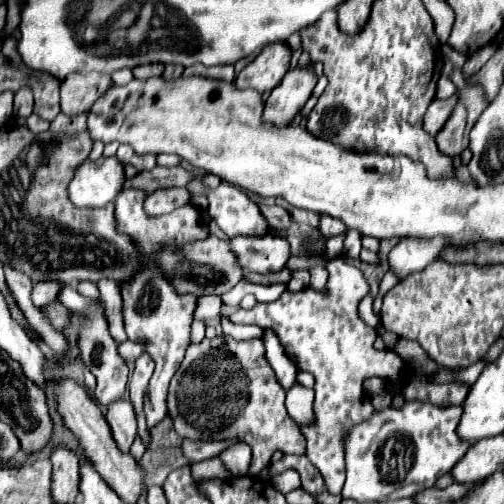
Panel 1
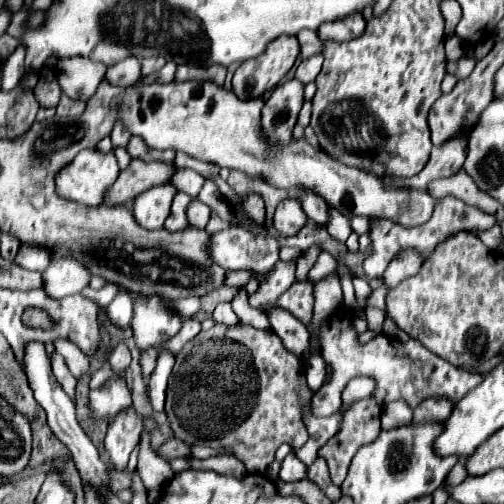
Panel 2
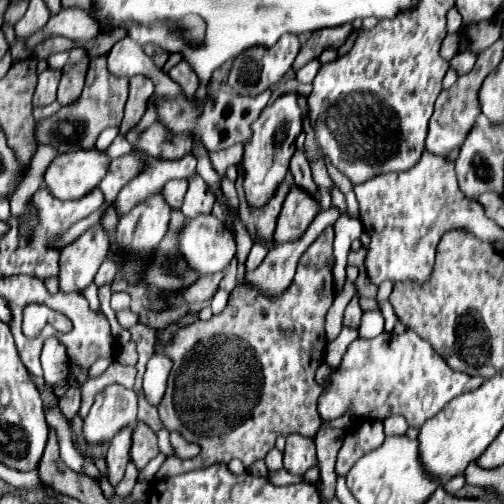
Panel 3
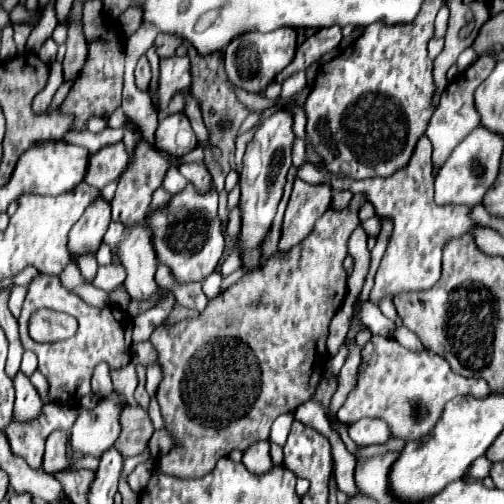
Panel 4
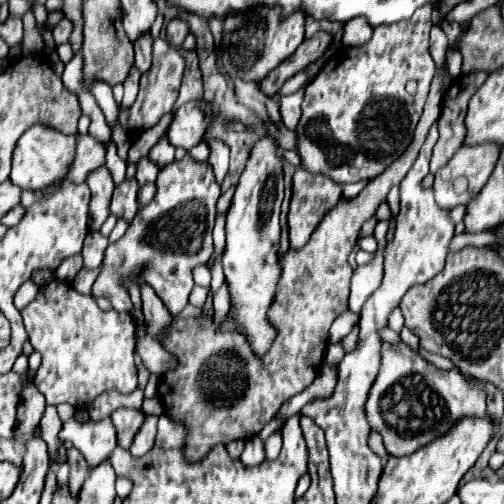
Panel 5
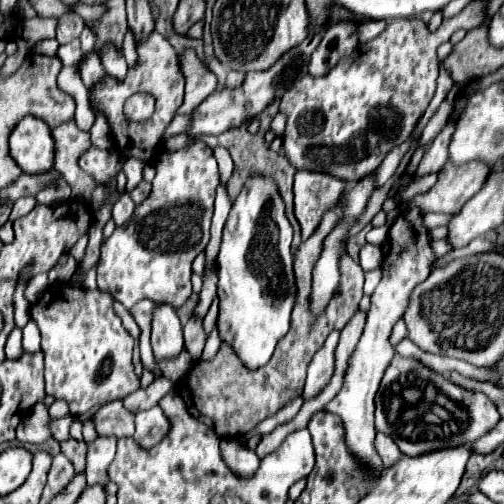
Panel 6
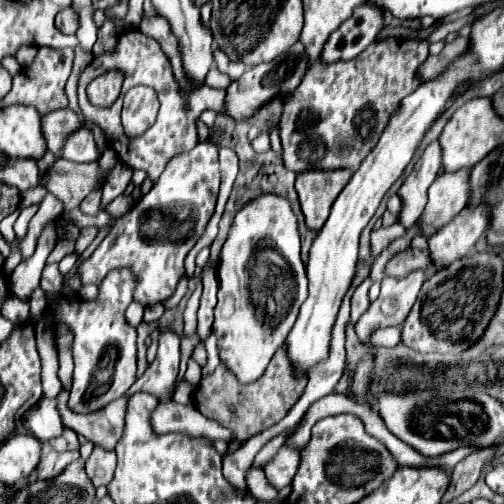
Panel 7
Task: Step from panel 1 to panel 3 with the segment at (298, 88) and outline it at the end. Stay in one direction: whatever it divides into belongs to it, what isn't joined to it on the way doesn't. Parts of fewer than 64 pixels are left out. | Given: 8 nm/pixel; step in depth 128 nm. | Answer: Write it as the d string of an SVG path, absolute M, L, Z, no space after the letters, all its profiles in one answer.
M288 92L280 96L272 106L264 108L260 118L252 124L252 138L244 144L244 194L246 202L252 208L262 208L268 204L268 200L276 194L280 182L284 180L290 158L296 150L296 136L302 132L302 120L300 120L300 108L296 102L296 92Z

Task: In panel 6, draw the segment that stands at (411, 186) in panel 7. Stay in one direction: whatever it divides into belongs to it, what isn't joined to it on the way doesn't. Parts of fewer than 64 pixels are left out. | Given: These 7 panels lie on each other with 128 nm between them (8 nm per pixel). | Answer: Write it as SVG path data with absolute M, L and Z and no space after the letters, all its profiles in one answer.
M448 124L432 142L430 150L424 154L424 158L420 160L414 178L422 178L430 172L440 172L442 166L448 162L448 144L450 144L450 136L454 132L454 124Z

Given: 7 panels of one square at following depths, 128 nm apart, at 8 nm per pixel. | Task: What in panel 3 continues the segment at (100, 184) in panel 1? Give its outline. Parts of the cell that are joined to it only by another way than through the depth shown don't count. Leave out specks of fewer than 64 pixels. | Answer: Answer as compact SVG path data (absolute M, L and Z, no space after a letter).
M96 148L58 154L44 172L48 192L60 200L76 200L96 188L108 168L108 156Z

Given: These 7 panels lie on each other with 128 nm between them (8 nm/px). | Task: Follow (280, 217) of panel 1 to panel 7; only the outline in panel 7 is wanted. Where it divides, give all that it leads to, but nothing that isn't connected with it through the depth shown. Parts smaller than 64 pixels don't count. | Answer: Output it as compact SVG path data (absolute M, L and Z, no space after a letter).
M308 170L300 172L296 178L296 192L300 198L302 212L306 216L308 228L320 230L326 222L330 208L342 188L348 184L352 170Z

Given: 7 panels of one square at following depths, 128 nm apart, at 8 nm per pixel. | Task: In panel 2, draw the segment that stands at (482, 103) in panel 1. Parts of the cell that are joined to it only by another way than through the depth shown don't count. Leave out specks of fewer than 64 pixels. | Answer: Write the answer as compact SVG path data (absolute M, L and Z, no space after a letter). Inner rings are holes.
M462 56L462 58L456 60L456 62L448 62L448 74L454 74L456 78L466 78L466 76L472 72L474 64L476 64L474 58ZM464 136L464 140L448 140L448 144L444 144L444 148L432 148L428 164L416 176L410 176L410 178L384 176L384 182L396 184L400 188L430 192L430 182L450 178L462 168L464 156L466 156L464 148L466 148L466 136Z

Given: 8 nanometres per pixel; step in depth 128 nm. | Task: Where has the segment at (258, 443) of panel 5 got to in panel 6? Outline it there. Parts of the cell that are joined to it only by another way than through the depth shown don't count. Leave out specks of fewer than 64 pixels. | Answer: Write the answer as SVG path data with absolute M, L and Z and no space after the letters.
M222 438L220 452L226 466L240 478L252 478L260 466L260 458L256 456L256 452L238 444L238 438Z

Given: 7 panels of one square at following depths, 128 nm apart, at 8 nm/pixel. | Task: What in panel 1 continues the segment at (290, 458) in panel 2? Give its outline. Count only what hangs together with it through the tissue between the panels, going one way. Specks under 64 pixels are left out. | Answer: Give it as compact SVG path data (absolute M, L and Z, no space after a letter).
M290 468L290 470L286 470L284 474L280 474L278 478L272 478L272 484L274 484L274 488L280 490L282 494L288 494L290 490L300 488L300 474L298 474L294 468Z

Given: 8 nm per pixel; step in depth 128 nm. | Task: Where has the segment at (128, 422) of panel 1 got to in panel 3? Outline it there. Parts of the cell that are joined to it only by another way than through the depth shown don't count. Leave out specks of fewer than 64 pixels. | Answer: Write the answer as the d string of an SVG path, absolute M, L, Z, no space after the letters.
M124 428L110 440L106 452L106 476L112 486L120 484L120 480L124 478L124 470L130 462L130 434L132 428Z

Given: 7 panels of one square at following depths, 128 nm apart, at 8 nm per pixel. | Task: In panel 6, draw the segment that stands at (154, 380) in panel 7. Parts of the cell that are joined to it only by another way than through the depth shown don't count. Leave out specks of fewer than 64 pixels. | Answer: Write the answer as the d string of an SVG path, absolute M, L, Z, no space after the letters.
M160 306L152 320L152 350L156 364L162 360L174 360L184 350L182 324L172 306Z

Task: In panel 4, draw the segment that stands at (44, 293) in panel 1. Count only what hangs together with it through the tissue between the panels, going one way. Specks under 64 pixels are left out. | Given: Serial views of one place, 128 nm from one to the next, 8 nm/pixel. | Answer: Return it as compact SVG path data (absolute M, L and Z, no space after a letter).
M100 194L84 212L84 216L76 222L70 232L68 248L78 258L86 250L98 250L102 244L102 236L110 224L110 202Z

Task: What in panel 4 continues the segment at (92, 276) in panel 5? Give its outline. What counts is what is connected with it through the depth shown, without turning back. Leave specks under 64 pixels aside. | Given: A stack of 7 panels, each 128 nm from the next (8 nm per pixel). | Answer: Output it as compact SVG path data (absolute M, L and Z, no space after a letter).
M108 264L108 266L100 266L98 272L96 272L96 278L92 280L92 284L96 288L102 288L106 292L112 292L118 284L122 284L126 278L126 270L123 266L114 266L114 264Z

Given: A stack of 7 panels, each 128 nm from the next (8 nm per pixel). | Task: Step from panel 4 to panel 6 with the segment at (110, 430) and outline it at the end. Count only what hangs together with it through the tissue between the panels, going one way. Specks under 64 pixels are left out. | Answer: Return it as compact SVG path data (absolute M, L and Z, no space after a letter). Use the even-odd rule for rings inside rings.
M42 402L36 404L36 408L32 408L32 412L28 412L28 416L24 416L24 420L18 424L16 438L20 442L44 442L50 438L48 408ZM98 436L94 444L88 446L88 456L86 456L88 486L108 482L108 466L112 464L114 454L116 454L116 438Z

